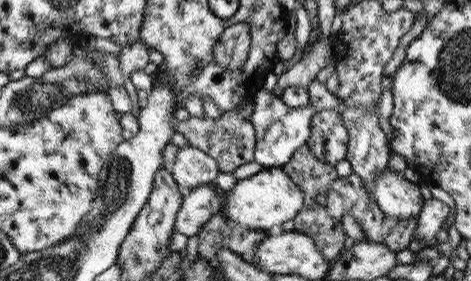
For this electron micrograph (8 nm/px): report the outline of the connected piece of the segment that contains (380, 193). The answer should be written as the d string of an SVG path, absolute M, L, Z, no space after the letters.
M383 169L373 182L375 203L386 216L405 220L418 216L424 199L419 183L408 181L402 173Z

